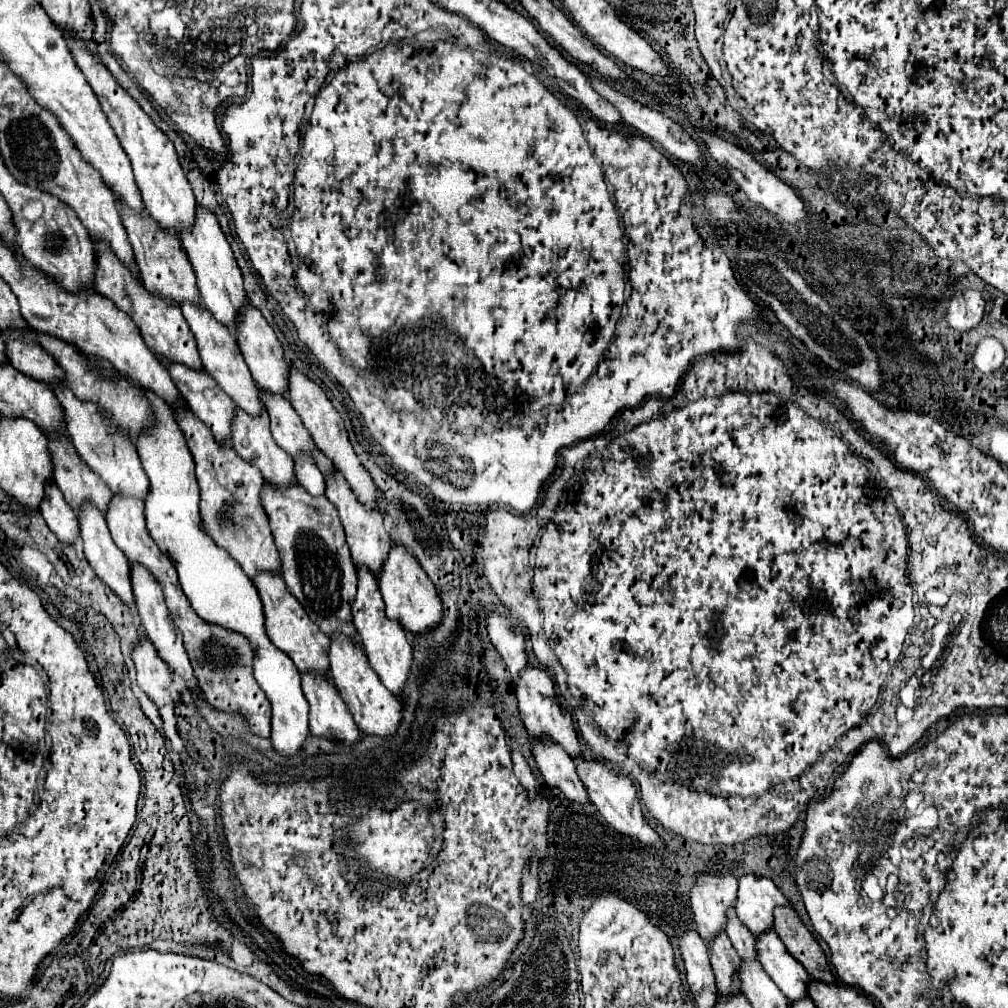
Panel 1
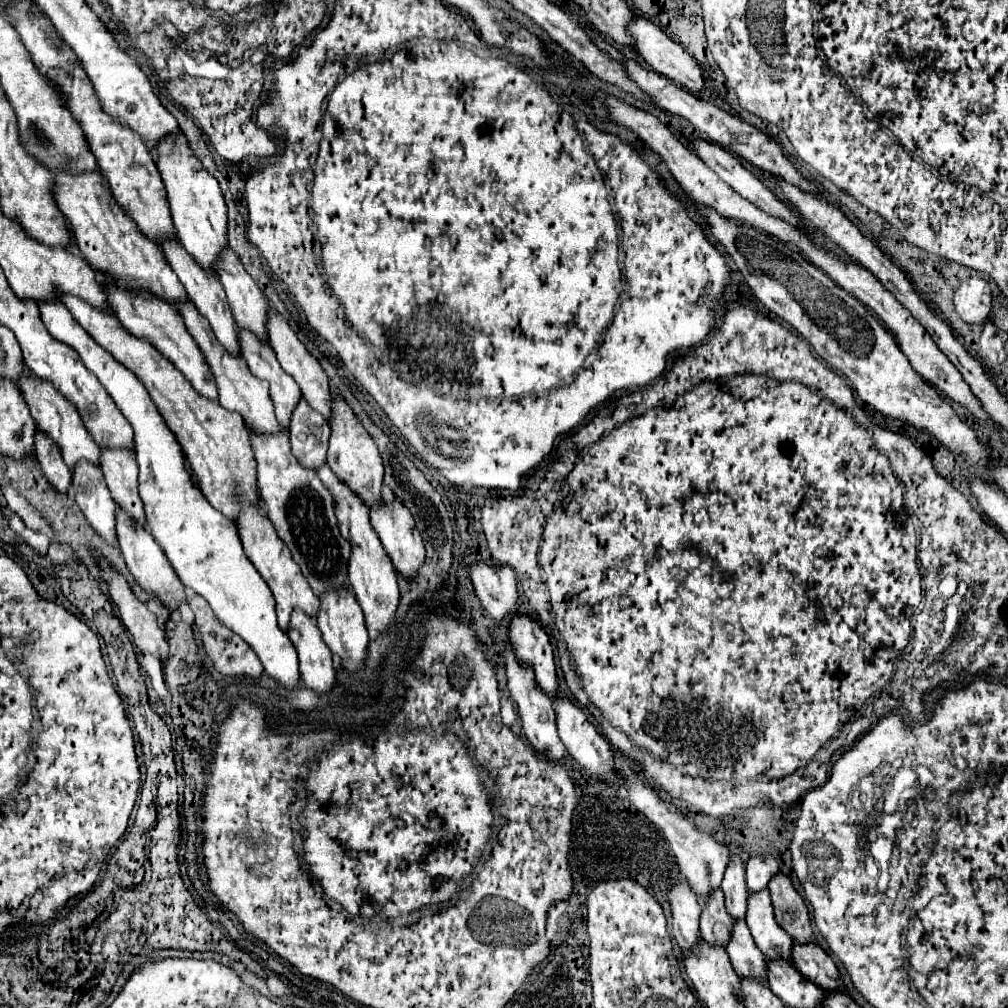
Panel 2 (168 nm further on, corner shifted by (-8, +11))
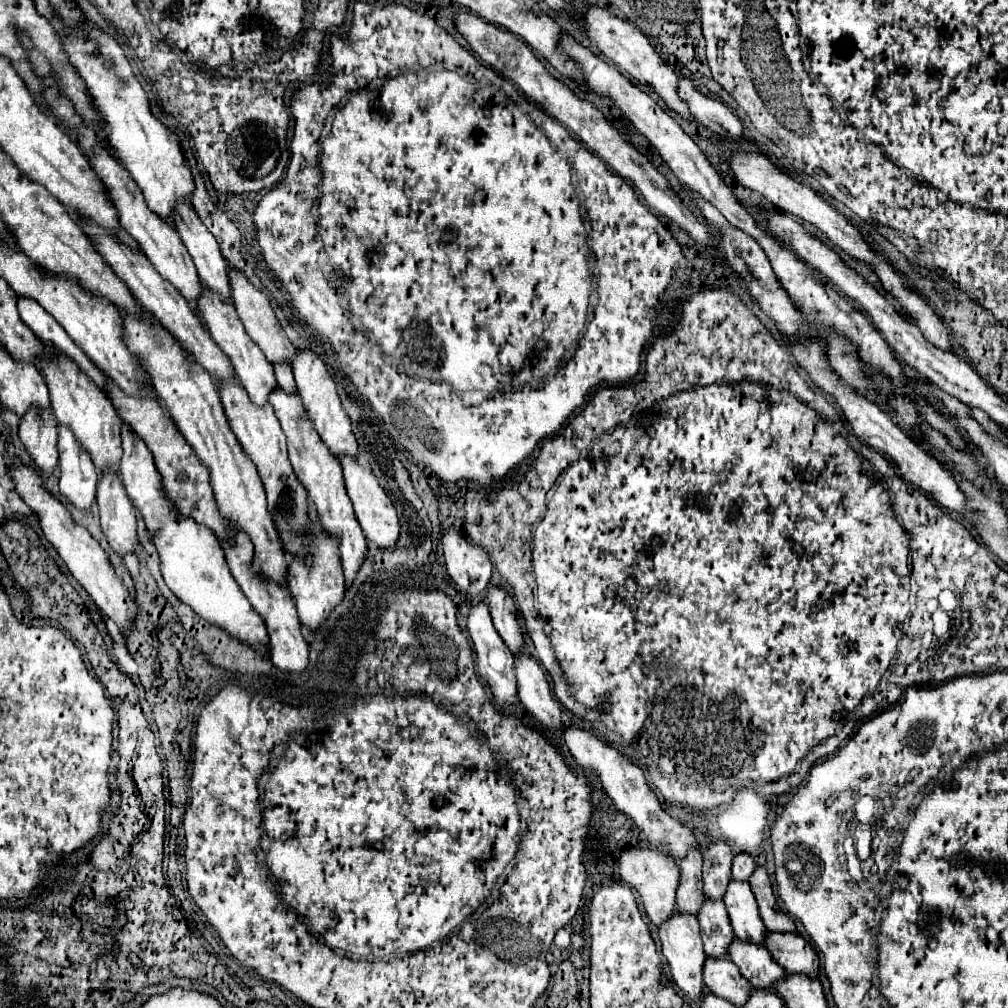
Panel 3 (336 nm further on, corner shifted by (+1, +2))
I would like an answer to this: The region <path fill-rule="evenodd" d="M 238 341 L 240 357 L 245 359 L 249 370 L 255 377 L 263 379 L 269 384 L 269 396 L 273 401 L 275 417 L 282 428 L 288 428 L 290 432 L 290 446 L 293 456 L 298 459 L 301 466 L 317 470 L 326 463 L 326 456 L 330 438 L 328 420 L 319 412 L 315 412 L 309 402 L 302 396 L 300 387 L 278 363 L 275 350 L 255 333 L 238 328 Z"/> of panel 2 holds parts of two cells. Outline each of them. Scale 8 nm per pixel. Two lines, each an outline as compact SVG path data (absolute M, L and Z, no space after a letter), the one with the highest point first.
M238 328L238 341L240 357L245 359L251 373L269 384L269 396L279 425L288 428L293 410L302 396L300 387L281 368L268 340L262 340L255 333Z
M304 396L293 410L288 429L291 451L301 466L317 470L326 463L330 438L328 420L315 412Z

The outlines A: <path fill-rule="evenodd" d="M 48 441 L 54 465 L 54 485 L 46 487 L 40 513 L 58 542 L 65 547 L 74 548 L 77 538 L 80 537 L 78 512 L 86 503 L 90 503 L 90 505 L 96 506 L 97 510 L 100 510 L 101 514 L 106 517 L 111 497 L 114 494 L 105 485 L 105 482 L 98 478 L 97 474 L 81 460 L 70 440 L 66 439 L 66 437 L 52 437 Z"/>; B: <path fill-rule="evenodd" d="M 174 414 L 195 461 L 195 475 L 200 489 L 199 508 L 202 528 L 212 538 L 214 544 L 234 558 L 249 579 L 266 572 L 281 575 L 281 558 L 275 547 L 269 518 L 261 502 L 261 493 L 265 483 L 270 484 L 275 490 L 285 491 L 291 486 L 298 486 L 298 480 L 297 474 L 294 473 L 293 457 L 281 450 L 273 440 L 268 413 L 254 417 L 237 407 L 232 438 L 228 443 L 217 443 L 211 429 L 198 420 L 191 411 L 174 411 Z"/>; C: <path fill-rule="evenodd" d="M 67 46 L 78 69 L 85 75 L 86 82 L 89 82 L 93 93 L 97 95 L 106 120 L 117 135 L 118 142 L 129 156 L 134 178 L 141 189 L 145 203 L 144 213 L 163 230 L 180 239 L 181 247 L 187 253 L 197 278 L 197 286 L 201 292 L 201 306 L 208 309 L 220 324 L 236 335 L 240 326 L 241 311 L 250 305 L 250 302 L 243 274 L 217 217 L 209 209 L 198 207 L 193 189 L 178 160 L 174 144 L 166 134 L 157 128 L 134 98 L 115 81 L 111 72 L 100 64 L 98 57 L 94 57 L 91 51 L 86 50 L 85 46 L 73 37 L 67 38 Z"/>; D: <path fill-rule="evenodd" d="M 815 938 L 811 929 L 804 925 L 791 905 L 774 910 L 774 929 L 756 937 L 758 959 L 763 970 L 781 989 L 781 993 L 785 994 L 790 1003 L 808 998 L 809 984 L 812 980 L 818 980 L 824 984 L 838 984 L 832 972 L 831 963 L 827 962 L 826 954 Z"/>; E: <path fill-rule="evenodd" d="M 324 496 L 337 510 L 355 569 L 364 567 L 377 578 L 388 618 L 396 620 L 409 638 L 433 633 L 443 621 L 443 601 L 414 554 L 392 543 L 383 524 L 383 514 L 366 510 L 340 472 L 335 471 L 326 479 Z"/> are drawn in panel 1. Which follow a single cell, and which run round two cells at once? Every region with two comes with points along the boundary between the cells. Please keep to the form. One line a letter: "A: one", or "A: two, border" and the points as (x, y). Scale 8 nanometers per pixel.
A: two, border (54, 485), (62, 494), (66, 503), (77, 513)
B: two, border (231, 442), (230, 444), (236, 453), (246, 461), (249, 461), (260, 472), (266, 482)
C: two, border (197, 206), (192, 227), (185, 230), (179, 237)
D: two, border (774, 929), (774, 932), (785, 948), (804, 967), (812, 979)
E: two, border (394, 545), (388, 551), (388, 556), (384, 560), (377, 578)

